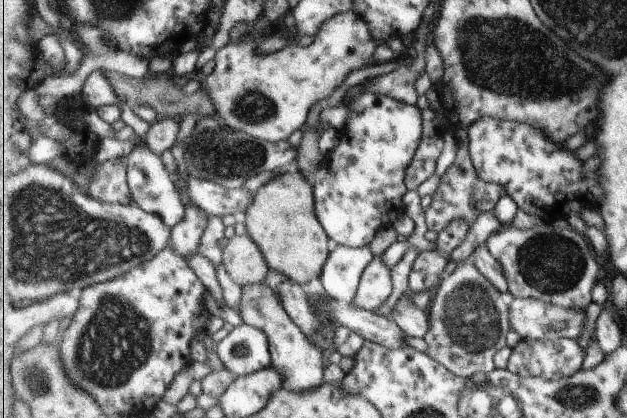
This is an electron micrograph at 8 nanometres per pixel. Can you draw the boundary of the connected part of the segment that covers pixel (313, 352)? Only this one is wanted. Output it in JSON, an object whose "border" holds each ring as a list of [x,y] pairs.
{"border":[[[263,283],[248,284],[241,289],[239,314],[245,323],[261,329],[268,336],[272,364],[282,374],[284,388],[290,391],[310,391],[322,385],[323,352],[289,316],[277,289],[272,290]]]}

